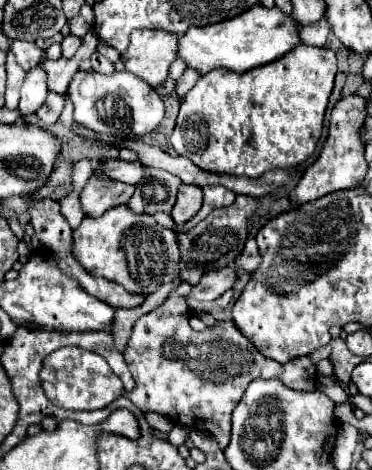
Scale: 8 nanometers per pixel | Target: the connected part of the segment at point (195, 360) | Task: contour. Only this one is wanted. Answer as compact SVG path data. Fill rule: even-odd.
M172 292L156 310L144 314L136 320L132 336L128 340L128 346L124 350L124 360L130 368L130 374L136 382L134 390L128 394L128 398L144 412L158 412L166 418L172 418L174 424L182 428L196 428L196 430L208 430L218 442L218 446L224 450L228 446L230 438L230 420L232 410L240 402L244 390L246 390L246 376L254 378L280 378L286 386L292 386L294 390L316 390L316 364L310 362L306 356L294 358L286 364L278 364L270 358L264 358L240 330L236 330L234 322L216 322L212 328L206 328L204 332L196 332L188 324L188 306L186 298Z

